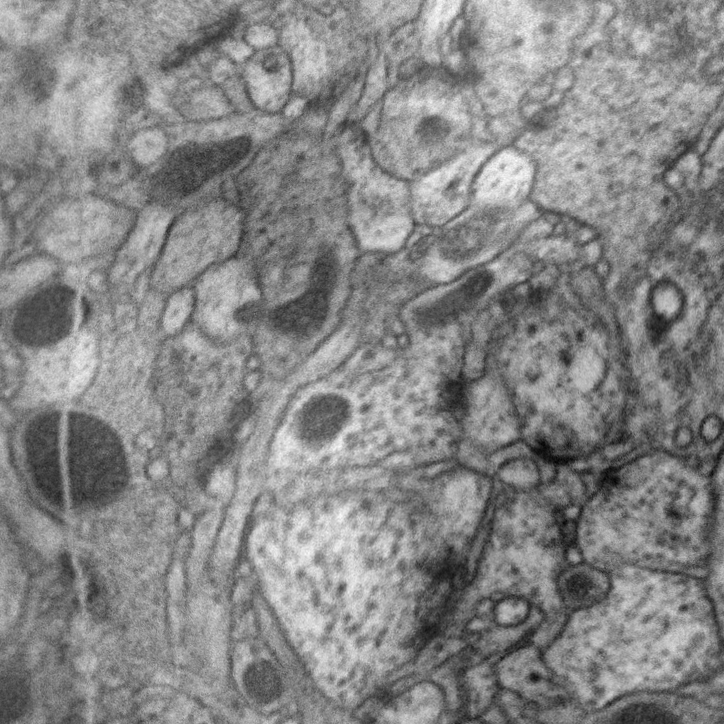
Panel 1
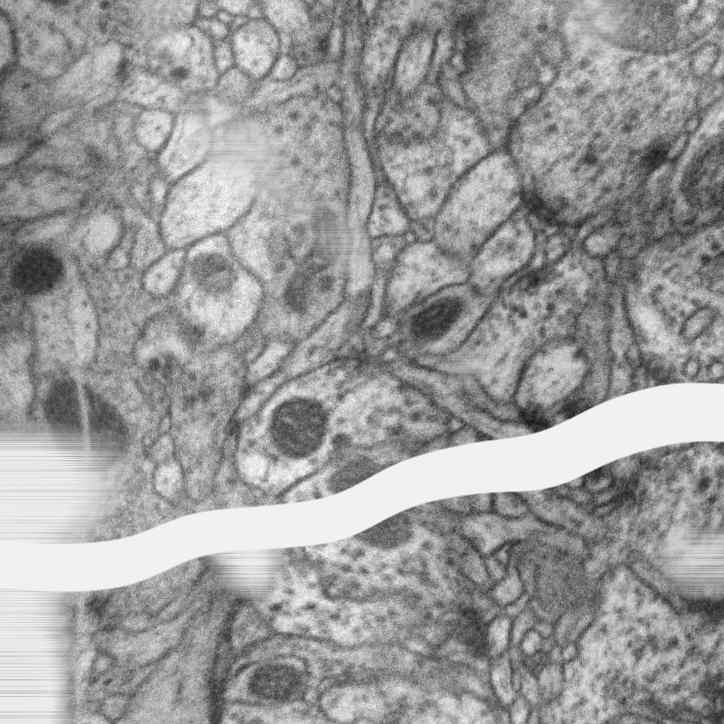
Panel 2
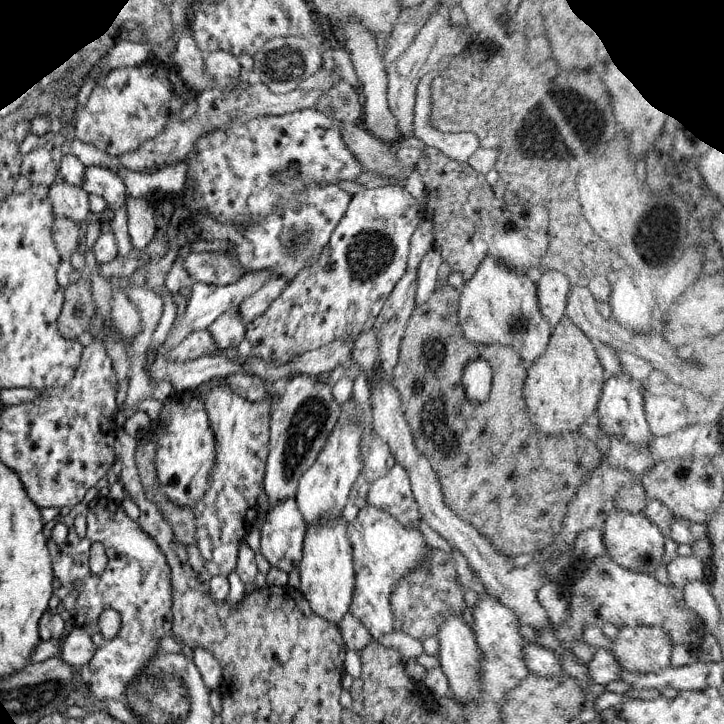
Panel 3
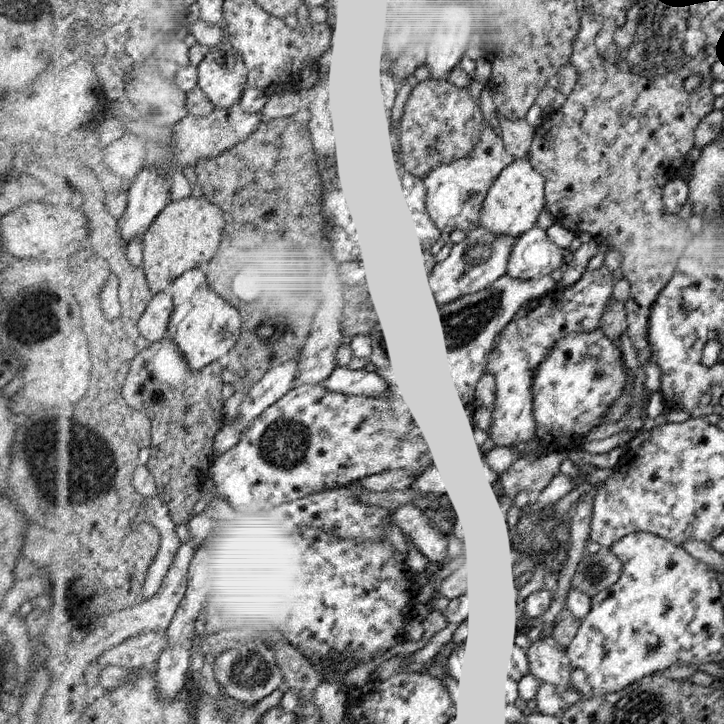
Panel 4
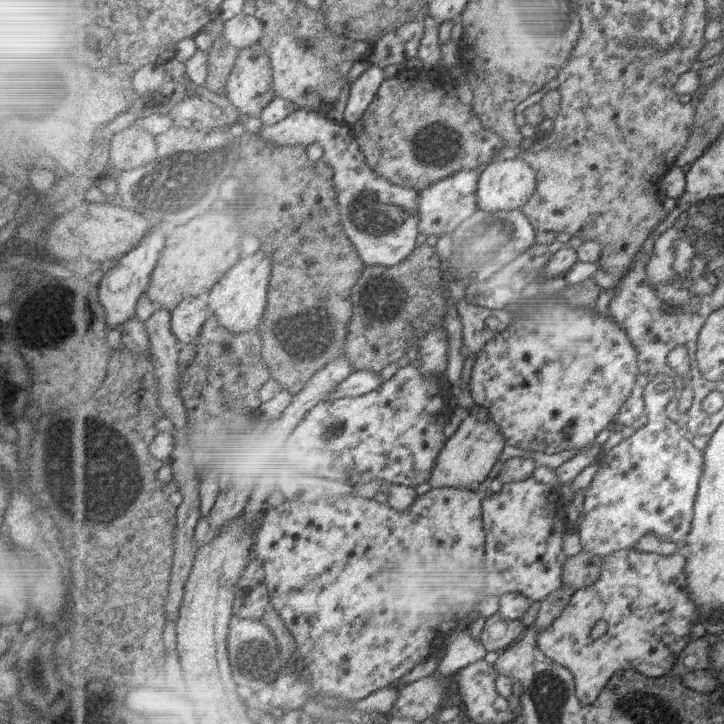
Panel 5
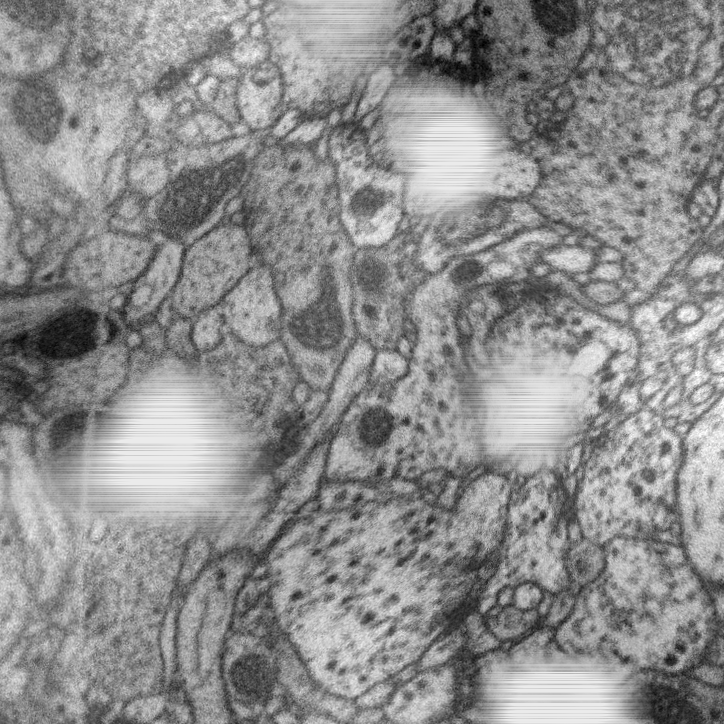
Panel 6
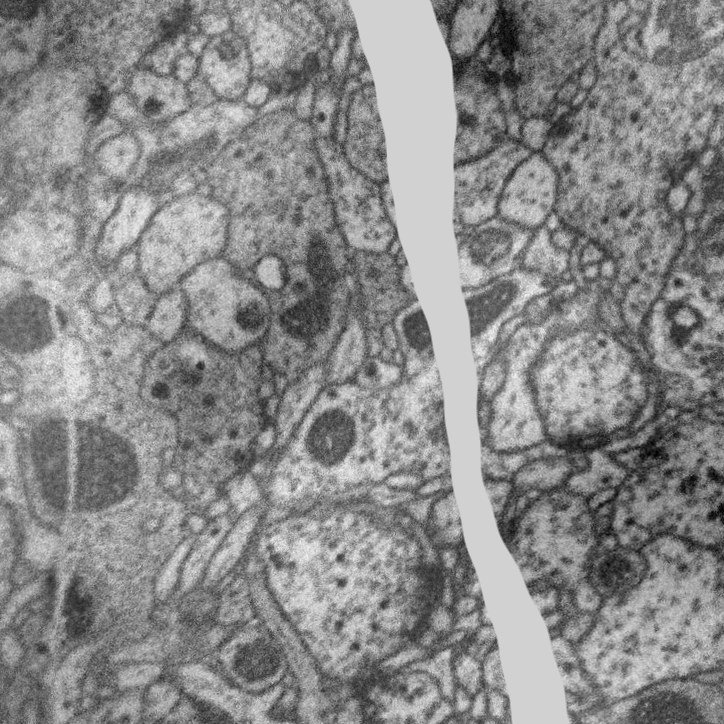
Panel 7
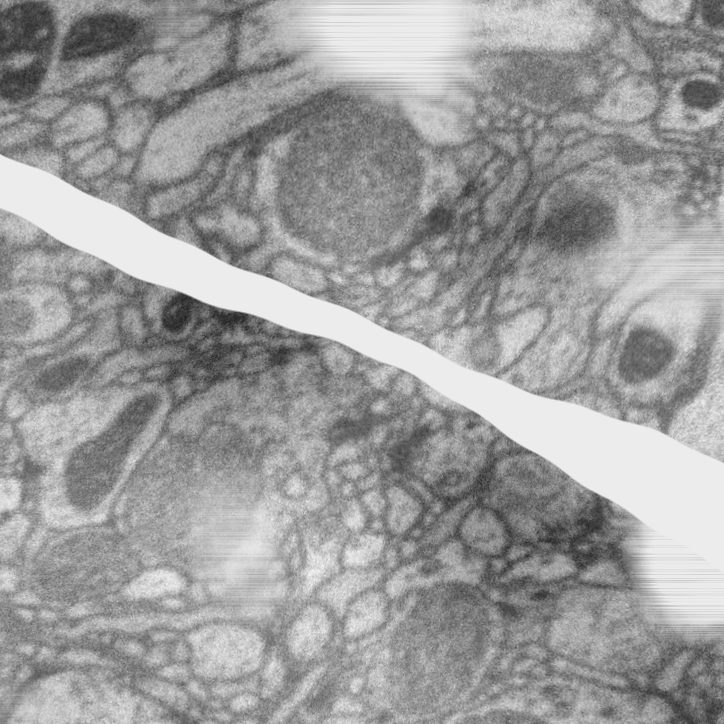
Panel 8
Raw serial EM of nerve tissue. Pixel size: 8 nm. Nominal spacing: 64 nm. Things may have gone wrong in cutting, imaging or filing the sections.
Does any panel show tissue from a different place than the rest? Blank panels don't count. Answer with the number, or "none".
8

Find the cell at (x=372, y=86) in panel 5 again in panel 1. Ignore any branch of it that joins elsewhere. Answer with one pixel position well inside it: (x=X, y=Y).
(x=375, y=80)

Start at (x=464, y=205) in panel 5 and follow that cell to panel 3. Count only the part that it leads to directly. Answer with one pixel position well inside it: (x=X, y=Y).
(x=382, y=552)

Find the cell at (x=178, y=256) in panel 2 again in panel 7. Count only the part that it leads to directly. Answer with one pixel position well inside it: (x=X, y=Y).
(x=172, y=316)

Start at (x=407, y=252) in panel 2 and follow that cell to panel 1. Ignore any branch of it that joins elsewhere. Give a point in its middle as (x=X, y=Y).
(x=477, y=236)

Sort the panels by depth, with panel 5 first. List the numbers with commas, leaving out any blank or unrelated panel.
5, 6, 1, 7, 4, 3, 2

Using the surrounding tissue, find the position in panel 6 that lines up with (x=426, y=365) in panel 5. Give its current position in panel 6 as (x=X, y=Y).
(x=435, y=343)

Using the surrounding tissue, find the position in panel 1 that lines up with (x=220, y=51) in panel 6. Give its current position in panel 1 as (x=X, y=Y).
(x=233, y=33)

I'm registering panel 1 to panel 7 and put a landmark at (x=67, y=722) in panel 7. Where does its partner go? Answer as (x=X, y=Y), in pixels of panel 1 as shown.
(x=100, y=708)

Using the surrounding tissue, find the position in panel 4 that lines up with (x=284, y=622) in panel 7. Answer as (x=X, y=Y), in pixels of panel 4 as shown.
(x=273, y=631)

